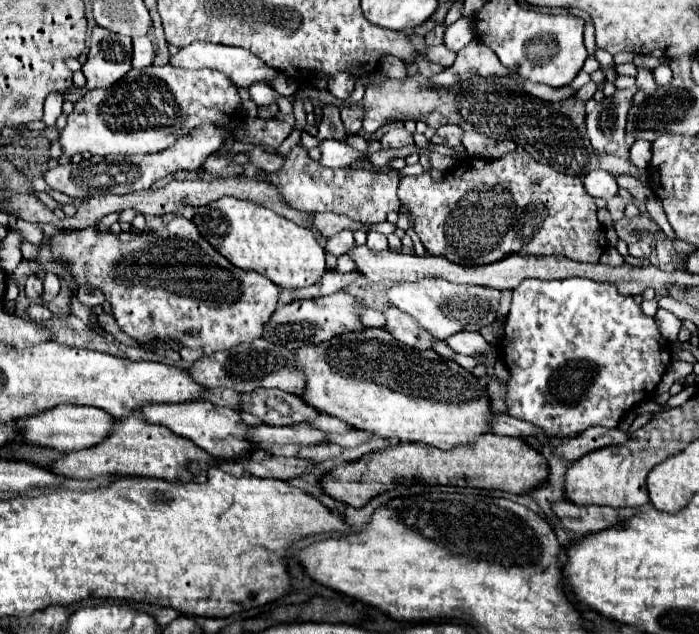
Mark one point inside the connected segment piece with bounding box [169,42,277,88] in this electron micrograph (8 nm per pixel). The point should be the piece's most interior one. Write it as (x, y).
(243, 67)

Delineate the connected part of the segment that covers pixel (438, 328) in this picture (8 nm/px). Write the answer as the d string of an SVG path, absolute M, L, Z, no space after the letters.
M423 278L417 282L397 282L387 290L389 304L407 312L421 324L423 330L431 332L431 336L445 340L447 336L461 330L479 330L489 326L495 320L495 312L499 308L501 292L495 288L469 286L469 284L451 284L439 278Z

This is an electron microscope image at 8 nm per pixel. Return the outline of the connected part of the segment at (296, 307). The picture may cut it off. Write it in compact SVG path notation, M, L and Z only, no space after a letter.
M335 292L331 296L321 296L315 300L295 300L291 304L279 306L271 320L265 324L263 338L271 340L273 344L287 346L289 350L297 350L305 344L321 344L333 336L343 332L361 330L363 324L359 322L359 310L363 306L345 292Z

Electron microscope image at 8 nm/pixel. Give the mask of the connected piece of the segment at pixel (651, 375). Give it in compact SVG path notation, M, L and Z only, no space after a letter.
M565 278L565 280L523 280L519 288L513 290L513 304L505 322L505 334L499 342L499 352L501 358L509 370L509 380L505 382L505 402L507 402L507 412L519 420L525 420L537 428L541 428L549 440L555 438L571 438L581 432L585 432L591 426L605 426L605 428L617 428L623 416L641 400L649 398L657 384L661 382L663 372L667 370L671 362L671 344L661 336L655 320L651 316L645 316L641 306L633 302L631 296L623 296L615 284L607 282L595 282L589 278Z

